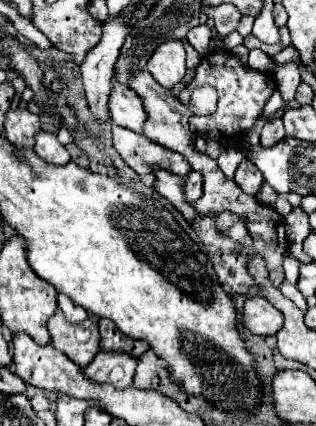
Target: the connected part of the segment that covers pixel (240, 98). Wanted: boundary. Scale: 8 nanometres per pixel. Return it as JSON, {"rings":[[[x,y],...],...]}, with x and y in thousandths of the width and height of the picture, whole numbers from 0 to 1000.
{"rings":[[[668,120],[642,134],[636,153],[623,157],[617,185],[566,218],[573,242],[598,242],[598,228],[623,200],[674,200],[693,214],[693,251],[680,270],[661,275],[604,275],[598,303],[617,317],[636,317],[649,331],[674,326],[674,317],[718,317],[718,322],[763,322],[782,317],[813,279],[823,277],[832,251],[873,211],[870,190],[845,171],[820,171],[807,162],[769,157],[750,134],[737,134],[725,120]]]}

